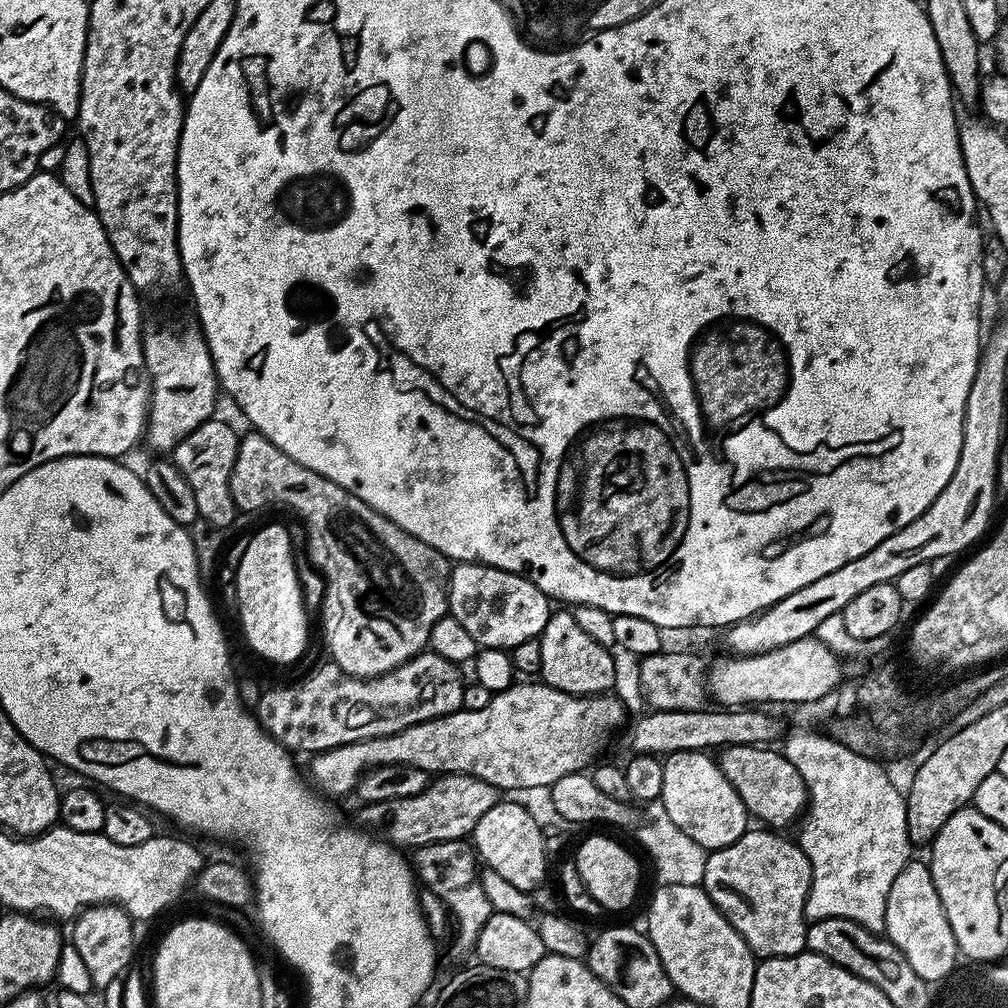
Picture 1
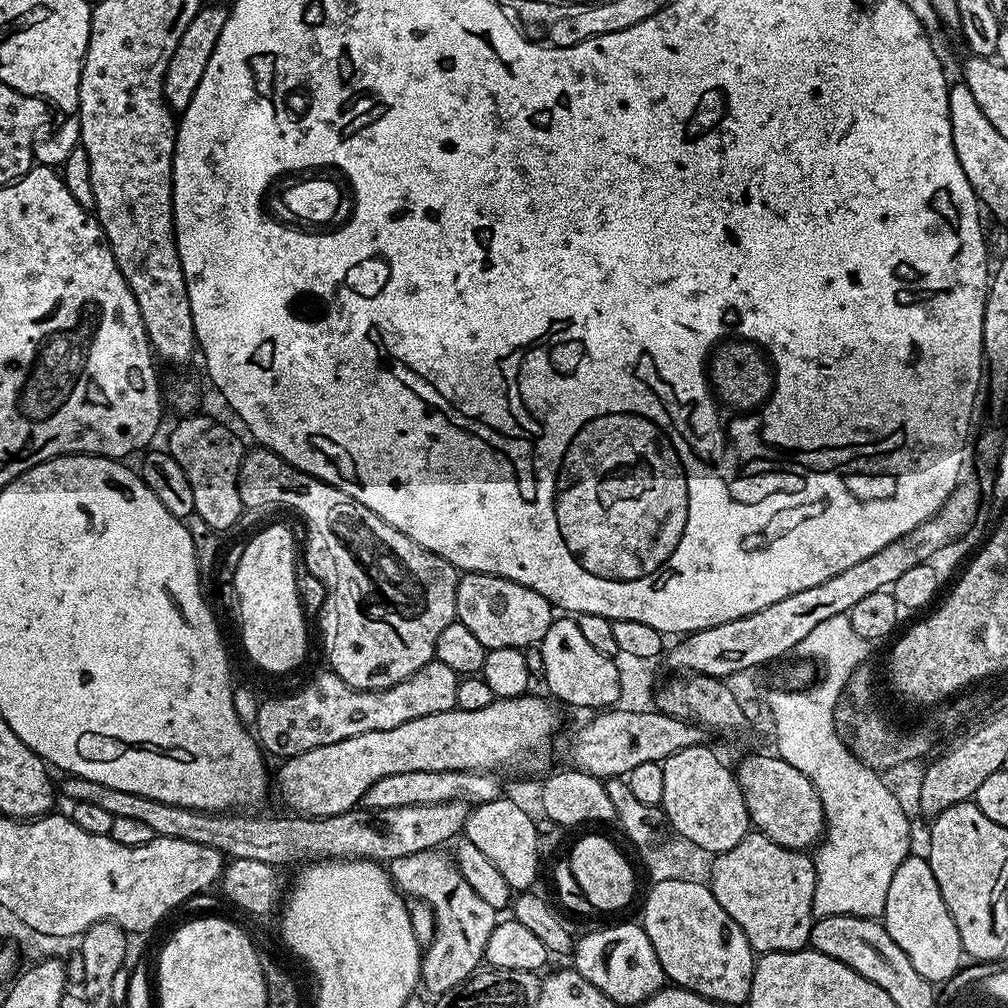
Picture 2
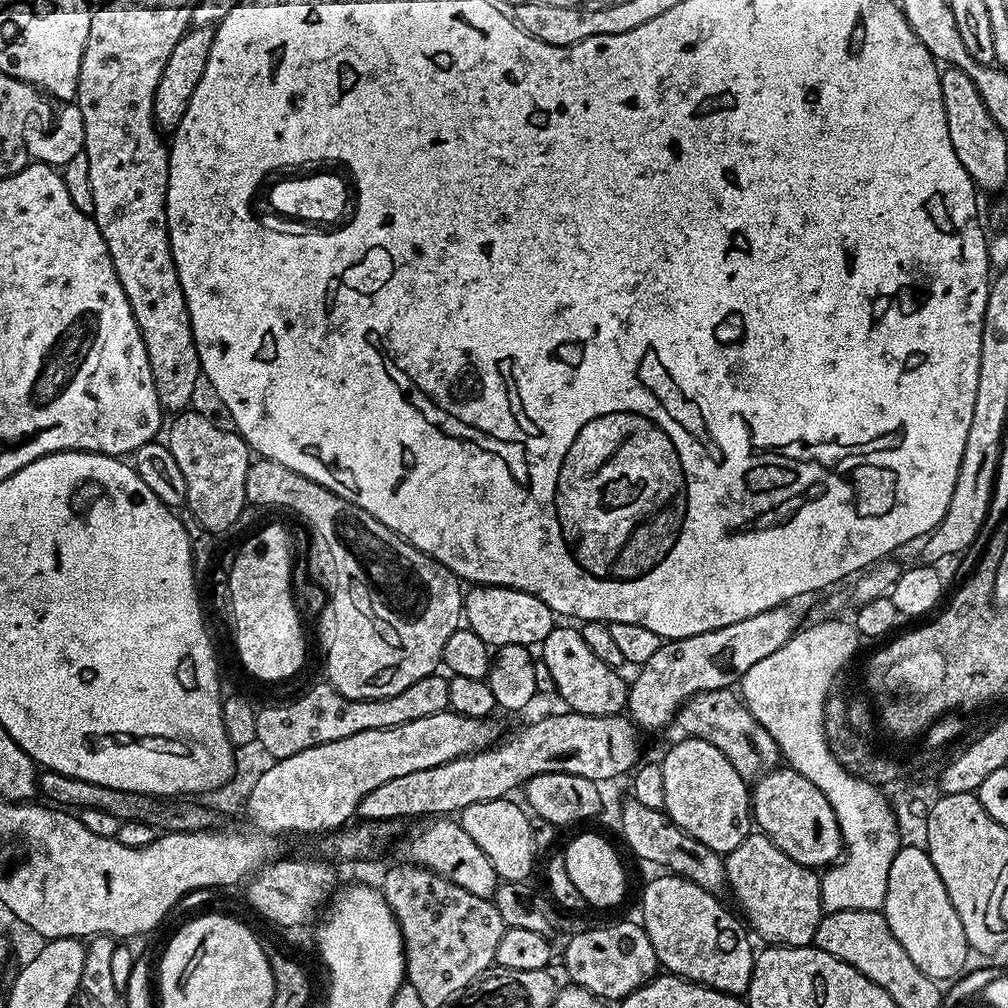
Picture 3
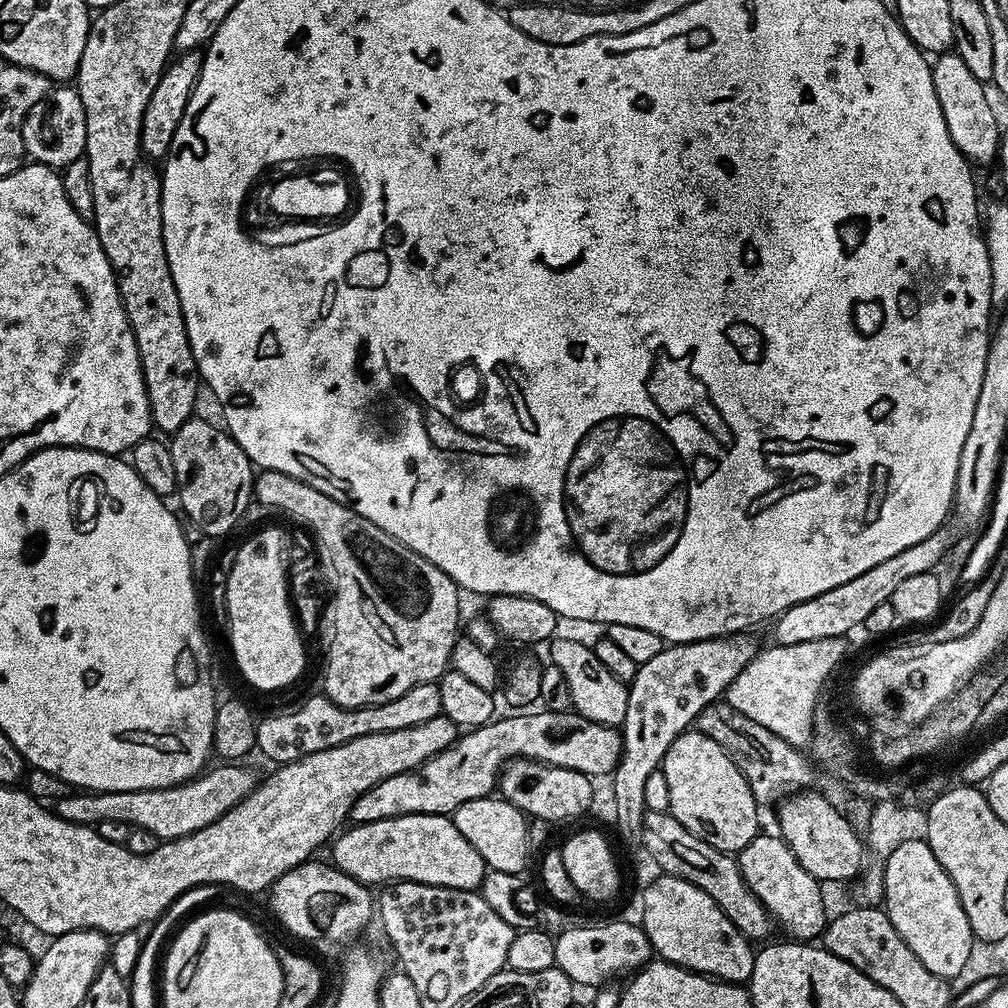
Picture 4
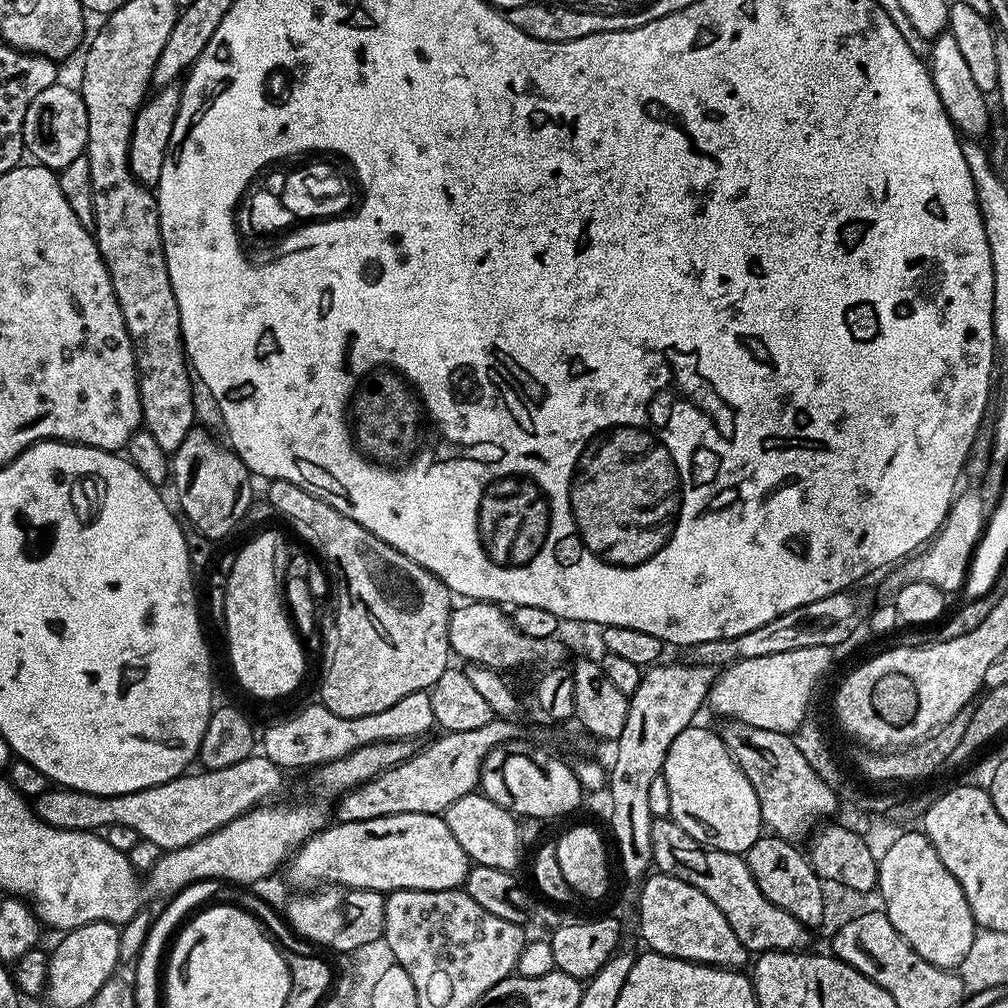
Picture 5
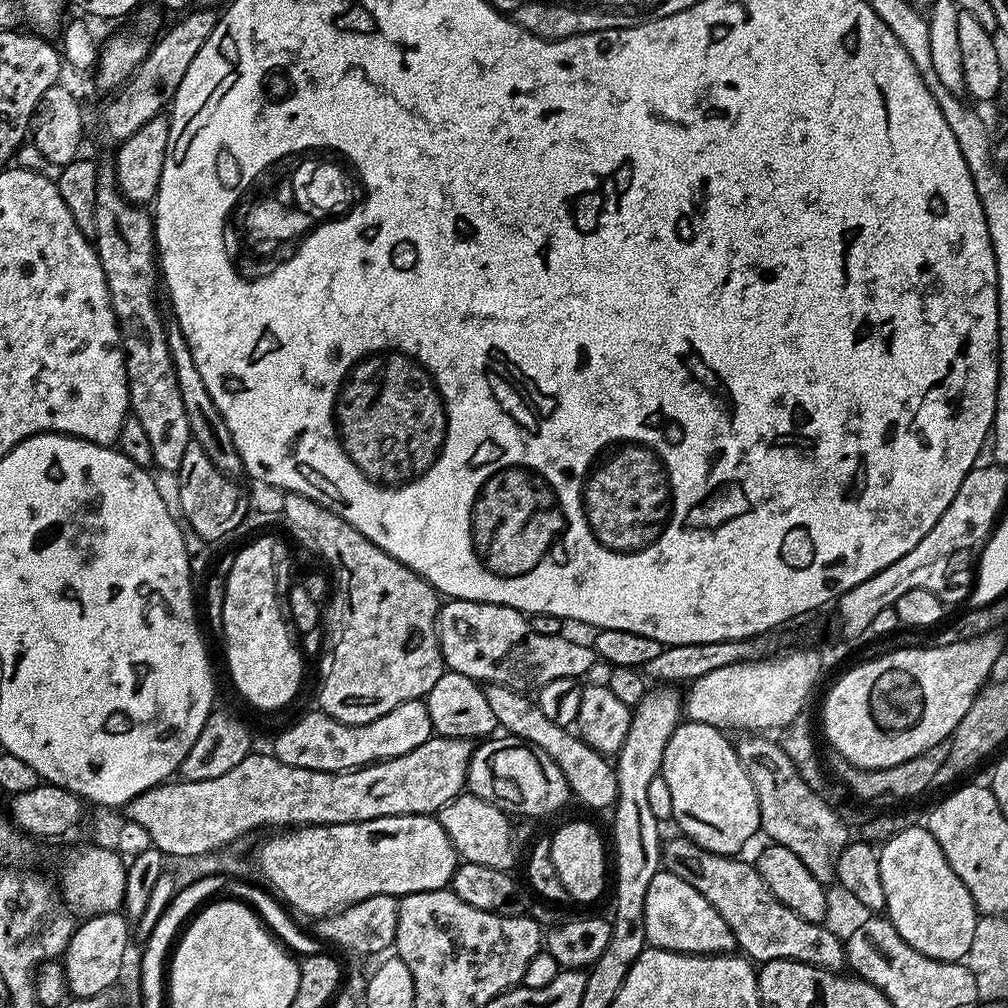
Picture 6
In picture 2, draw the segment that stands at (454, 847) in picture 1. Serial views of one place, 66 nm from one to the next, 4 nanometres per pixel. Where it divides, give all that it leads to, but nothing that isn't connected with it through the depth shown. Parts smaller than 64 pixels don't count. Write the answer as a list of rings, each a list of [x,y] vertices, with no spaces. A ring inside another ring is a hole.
[[[440,848],[418,850],[418,854],[406,854],[406,858],[394,858],[387,861],[386,867],[388,875],[405,897],[413,901],[425,900],[432,907],[432,916],[436,919],[436,933],[433,934],[429,944],[427,941],[420,958],[420,984],[426,991],[432,992],[433,997],[441,996],[467,980],[484,964],[486,942],[490,942],[490,934],[494,934],[494,926],[498,922],[498,909],[489,906],[487,902],[482,902],[482,897],[474,894],[470,882],[462,878],[455,859],[449,853],[447,856]]]

